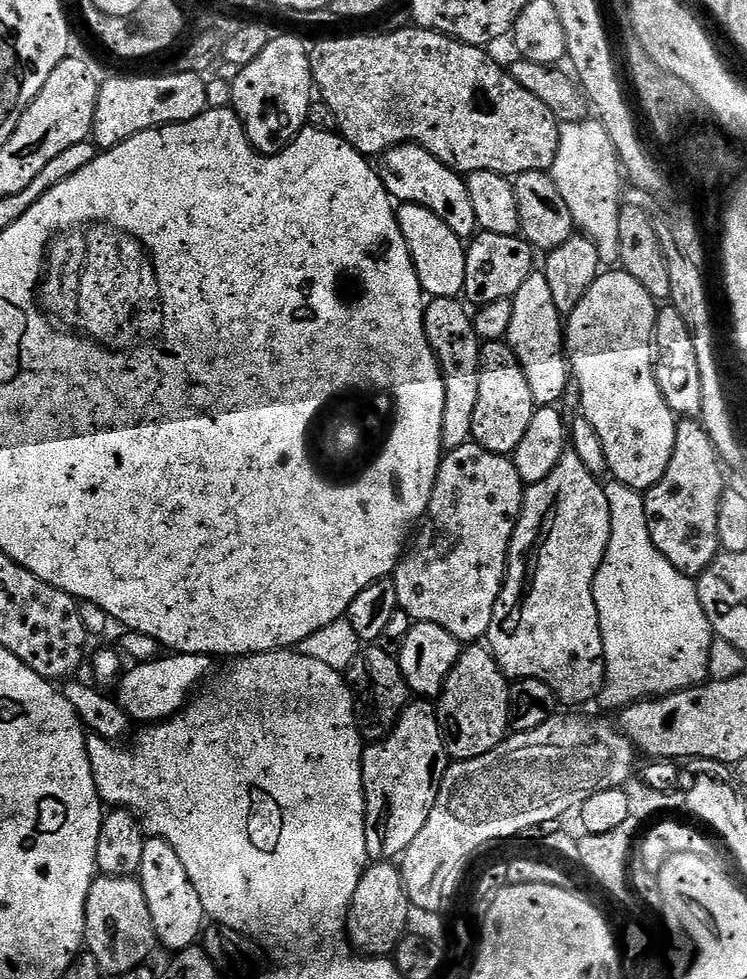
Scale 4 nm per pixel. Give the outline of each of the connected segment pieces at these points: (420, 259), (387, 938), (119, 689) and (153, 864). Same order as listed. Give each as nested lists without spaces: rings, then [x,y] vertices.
[[[401,203],[396,210],[398,226],[410,246],[420,284],[429,297],[460,296],[466,282],[466,244],[434,210],[421,204]]]
[[[372,862],[365,868],[358,882],[358,890],[352,896],[352,906],[348,910],[346,936],[357,953],[369,958],[388,958],[395,953],[397,946],[406,935],[404,927],[408,924],[410,905],[408,895],[404,892],[404,883],[400,877],[399,867],[392,862]]]
[[[164,654],[145,664],[133,663],[132,669],[129,672],[127,669],[115,685],[114,698],[118,706],[126,710],[129,721],[141,720],[141,725],[144,726],[159,724],[162,720],[169,720],[189,703],[193,693],[209,679],[208,671],[212,664],[214,660],[211,656],[183,654]]]
[[[157,836],[145,839],[142,846],[142,866],[138,873],[142,890],[146,894],[146,906],[150,910],[150,928],[173,954],[191,949],[192,944],[200,936],[206,917],[202,898],[198,898],[198,890],[194,890],[194,882],[190,882],[190,874],[186,874],[186,866],[182,866],[182,858],[178,858],[178,850],[170,846],[168,840]]]

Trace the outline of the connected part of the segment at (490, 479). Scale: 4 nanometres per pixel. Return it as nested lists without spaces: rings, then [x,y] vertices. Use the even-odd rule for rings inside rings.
[[[469,442],[451,449],[440,462],[438,478],[434,486],[434,494],[430,498],[430,506],[426,513],[426,519],[423,521],[419,531],[415,533],[406,555],[396,565],[394,579],[396,581],[396,589],[398,590],[400,611],[410,614],[413,622],[430,622],[431,624],[442,626],[442,630],[454,634],[454,638],[461,642],[483,641],[490,630],[490,618],[494,618],[494,606],[498,602],[500,591],[504,585],[504,575],[508,573],[508,551],[512,545],[512,535],[514,534],[516,523],[520,517],[520,511],[524,505],[525,491],[526,485],[524,479],[518,474],[515,459],[509,458],[507,455],[491,453],[490,450],[484,449],[481,444],[475,442]]]

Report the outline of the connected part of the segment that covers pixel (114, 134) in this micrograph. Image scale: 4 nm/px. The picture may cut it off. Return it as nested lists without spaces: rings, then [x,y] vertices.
[[[169,71],[169,76],[112,76],[103,81],[98,94],[98,106],[92,123],[91,139],[97,149],[107,150],[126,142],[134,134],[151,128],[161,128],[163,124],[181,124],[193,120],[208,108],[206,80],[199,72]]]

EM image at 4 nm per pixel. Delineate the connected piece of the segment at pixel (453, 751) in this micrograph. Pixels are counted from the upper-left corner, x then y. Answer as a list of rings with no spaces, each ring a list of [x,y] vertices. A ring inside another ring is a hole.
[[[468,646],[461,651],[436,704],[436,717],[440,720],[444,745],[453,761],[478,758],[494,750],[494,746],[501,744],[509,735],[509,683],[487,647]]]

